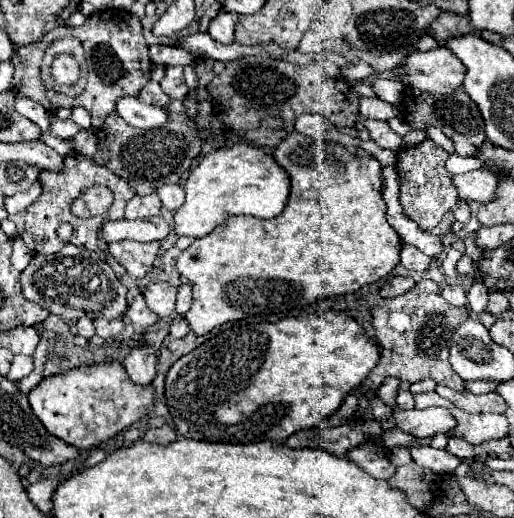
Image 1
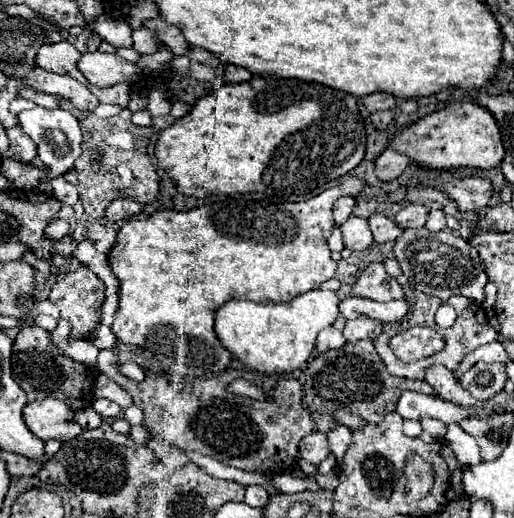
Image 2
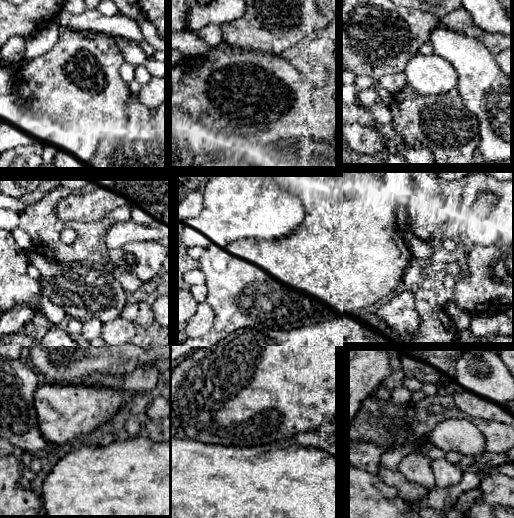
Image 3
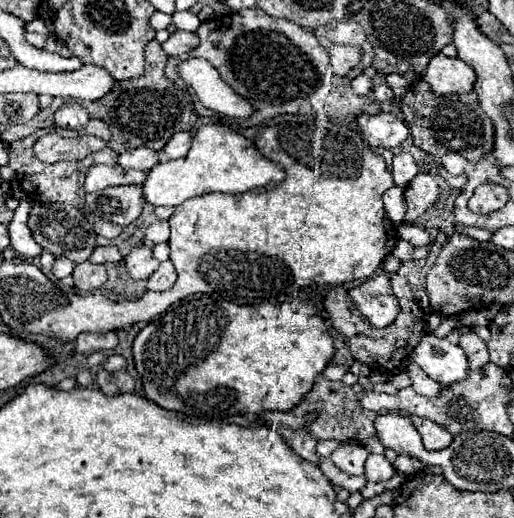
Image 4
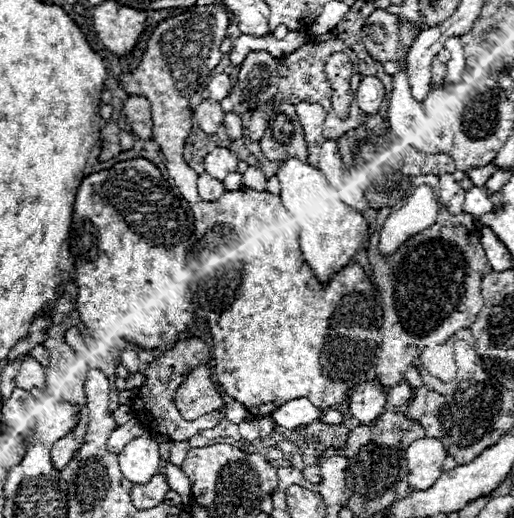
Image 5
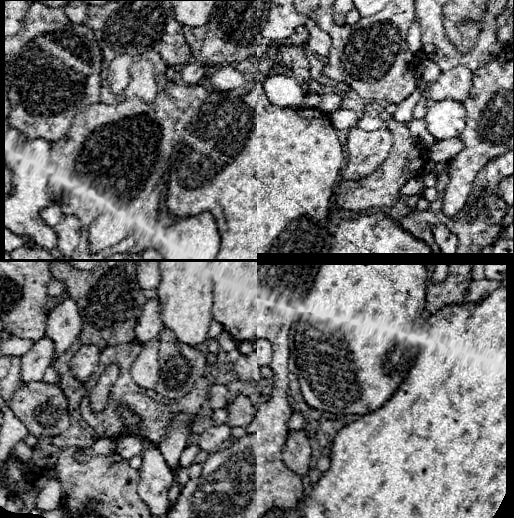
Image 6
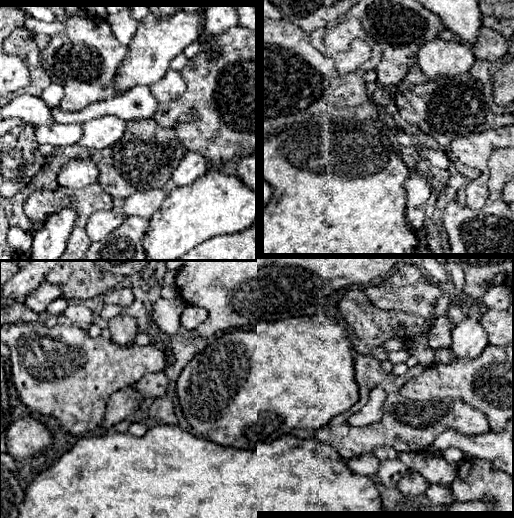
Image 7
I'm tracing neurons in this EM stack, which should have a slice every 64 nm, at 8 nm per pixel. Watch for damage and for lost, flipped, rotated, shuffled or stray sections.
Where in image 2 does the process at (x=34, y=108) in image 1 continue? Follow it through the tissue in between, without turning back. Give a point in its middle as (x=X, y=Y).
(x=466, y=448)

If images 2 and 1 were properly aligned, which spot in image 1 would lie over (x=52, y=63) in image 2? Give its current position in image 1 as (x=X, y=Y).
(x=489, y=422)

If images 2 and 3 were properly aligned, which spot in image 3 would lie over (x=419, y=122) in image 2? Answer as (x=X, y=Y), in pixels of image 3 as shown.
(x=121, y=417)

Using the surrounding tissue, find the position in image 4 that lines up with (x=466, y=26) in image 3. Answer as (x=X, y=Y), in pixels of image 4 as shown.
(x=491, y=33)

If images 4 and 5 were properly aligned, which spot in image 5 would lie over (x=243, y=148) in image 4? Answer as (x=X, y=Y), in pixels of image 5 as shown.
(x=347, y=258)

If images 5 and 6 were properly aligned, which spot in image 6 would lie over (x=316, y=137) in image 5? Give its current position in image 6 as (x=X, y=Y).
(x=151, y=349)

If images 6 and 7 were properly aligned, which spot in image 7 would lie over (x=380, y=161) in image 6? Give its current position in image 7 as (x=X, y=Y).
(x=400, y=310)

